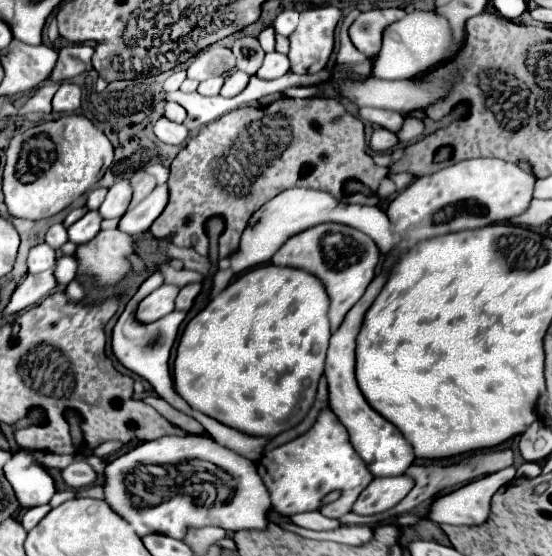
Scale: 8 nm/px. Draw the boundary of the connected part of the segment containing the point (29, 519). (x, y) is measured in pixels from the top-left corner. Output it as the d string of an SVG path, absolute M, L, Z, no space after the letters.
M46 504L46 506L34 506L34 508L28 508L26 514L22 516L22 526L24 530L32 530L52 508Z

